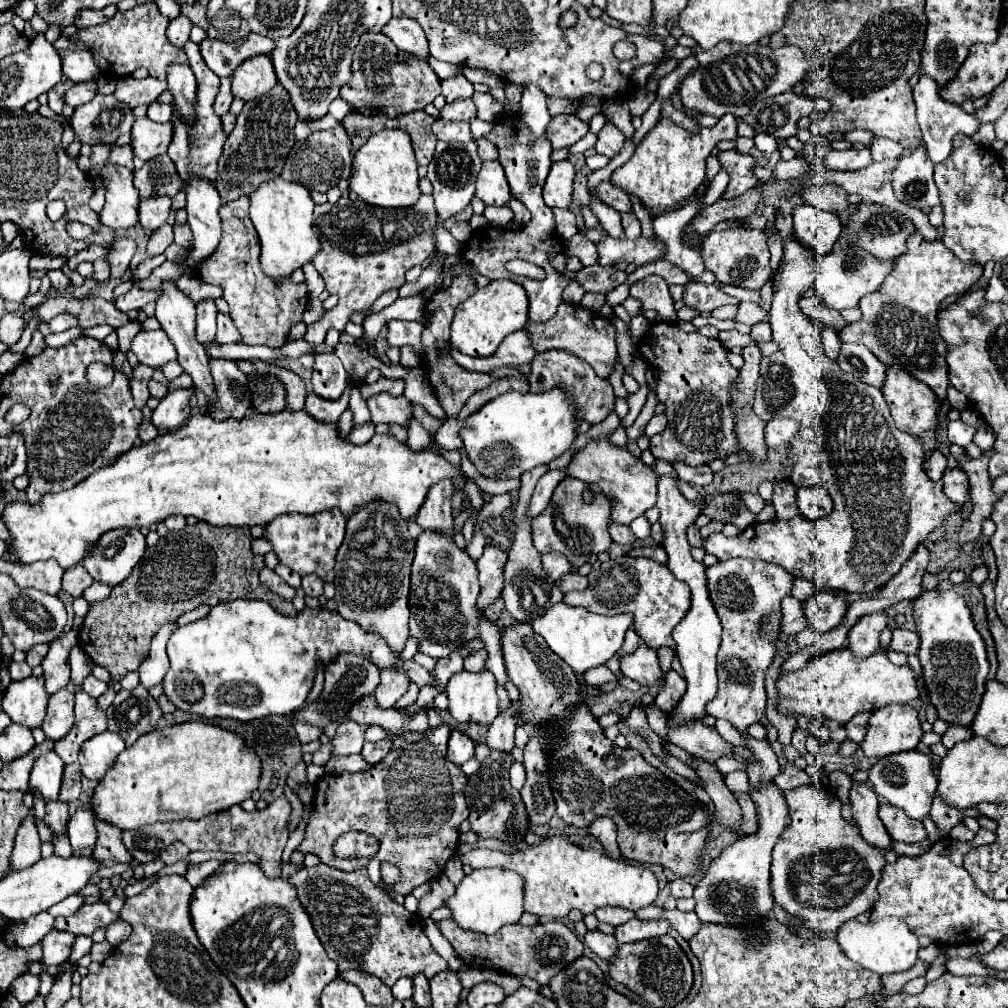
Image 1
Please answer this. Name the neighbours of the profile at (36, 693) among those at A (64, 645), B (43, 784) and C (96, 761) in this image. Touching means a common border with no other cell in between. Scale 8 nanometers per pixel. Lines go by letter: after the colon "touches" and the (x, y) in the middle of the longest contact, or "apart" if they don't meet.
A: touches (44, 686)
B: apart
C: apart

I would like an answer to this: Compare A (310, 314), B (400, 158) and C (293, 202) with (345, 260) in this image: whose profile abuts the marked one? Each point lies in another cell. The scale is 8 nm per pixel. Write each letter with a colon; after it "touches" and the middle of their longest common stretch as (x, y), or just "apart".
A: touches (317, 319)
B: touches (389, 207)
C: touches (315, 234)

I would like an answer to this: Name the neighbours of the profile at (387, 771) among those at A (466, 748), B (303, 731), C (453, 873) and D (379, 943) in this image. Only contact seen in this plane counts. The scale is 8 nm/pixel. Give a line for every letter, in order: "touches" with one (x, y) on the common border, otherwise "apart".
A: touches (446, 752)
B: apart
C: touches (447, 861)
D: touches (340, 868)

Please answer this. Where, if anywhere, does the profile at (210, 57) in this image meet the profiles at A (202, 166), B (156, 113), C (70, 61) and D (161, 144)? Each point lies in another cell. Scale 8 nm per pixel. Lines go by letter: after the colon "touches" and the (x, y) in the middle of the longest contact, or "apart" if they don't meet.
A: touches (206, 64)
B: apart
C: apart
D: apart

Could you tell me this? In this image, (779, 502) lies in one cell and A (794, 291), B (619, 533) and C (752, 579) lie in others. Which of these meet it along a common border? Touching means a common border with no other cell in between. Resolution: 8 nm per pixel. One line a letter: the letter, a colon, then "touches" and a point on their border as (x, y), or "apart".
A: touches (788, 519)
B: apart
C: apart

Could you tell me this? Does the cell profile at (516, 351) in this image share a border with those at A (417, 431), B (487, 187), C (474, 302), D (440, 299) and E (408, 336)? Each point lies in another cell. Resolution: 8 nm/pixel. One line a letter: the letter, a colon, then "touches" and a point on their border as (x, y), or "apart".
A: apart
B: apart
C: touches (492, 354)
D: touches (464, 366)
E: apart

